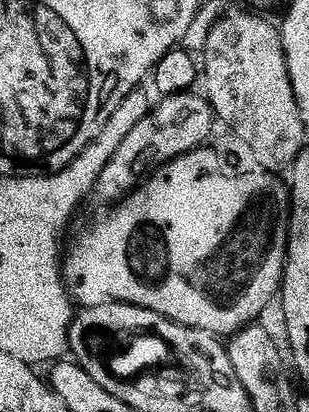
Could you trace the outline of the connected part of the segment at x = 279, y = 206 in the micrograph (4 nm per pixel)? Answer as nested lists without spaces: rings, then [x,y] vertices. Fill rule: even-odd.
[[[208,146],[193,148],[191,152],[183,152],[166,164],[159,165],[143,182],[136,185],[115,205],[109,216],[96,220],[72,245],[67,245],[62,256],[62,275],[64,287],[68,295],[77,305],[101,304],[107,300],[130,302],[134,306],[146,306],[146,310],[154,310],[182,326],[194,326],[198,330],[212,332],[221,338],[227,338],[239,328],[261,319],[260,315],[268,308],[268,303],[277,299],[280,283],[284,280],[284,259],[288,253],[288,208],[286,197],[290,188],[287,183],[279,184],[277,177],[255,170],[249,176],[236,176],[232,181],[224,177],[220,169],[220,160],[208,149]]]

